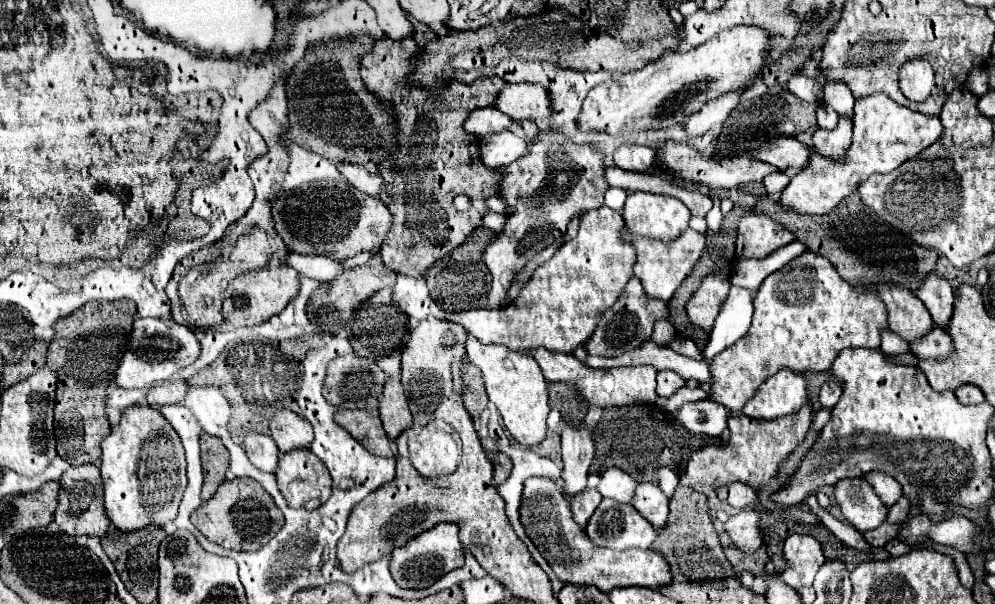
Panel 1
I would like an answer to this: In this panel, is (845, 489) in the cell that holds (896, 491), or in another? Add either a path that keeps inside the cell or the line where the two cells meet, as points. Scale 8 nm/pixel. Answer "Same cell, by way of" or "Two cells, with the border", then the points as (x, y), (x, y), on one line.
Two cells, with the border (863, 477), (875, 489), (882, 502), (889, 507)

